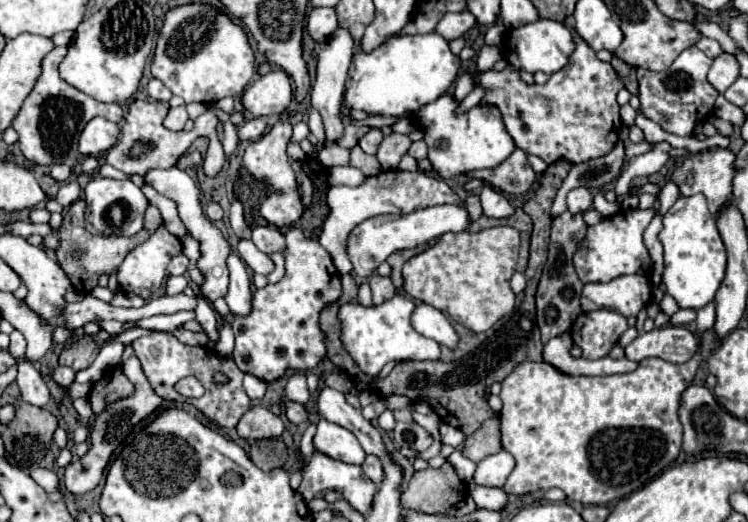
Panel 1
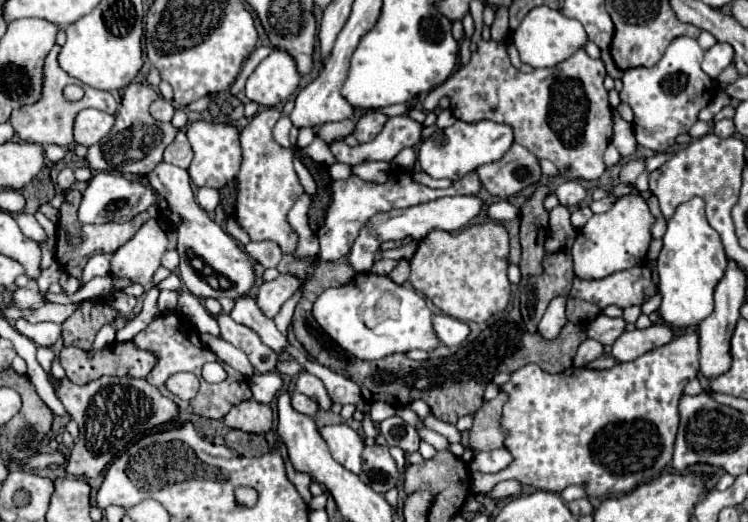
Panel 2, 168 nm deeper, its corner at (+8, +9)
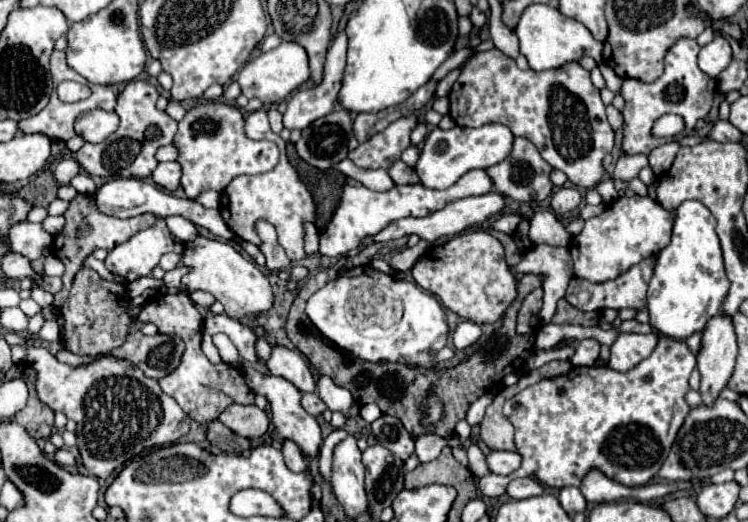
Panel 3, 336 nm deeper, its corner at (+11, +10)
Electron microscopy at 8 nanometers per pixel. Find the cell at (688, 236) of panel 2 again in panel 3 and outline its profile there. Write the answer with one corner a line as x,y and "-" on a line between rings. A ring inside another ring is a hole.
684,201
674,215
672,239
658,253
654,275
648,287
650,325
672,339
686,339
702,331
708,317
720,311
720,305
730,289
724,273
722,249
714,231
716,219
700,201

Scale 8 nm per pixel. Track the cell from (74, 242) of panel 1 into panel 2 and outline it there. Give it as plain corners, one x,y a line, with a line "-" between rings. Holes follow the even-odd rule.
69,190
65,194
65,202
61,206
61,216
59,216
59,222
57,222
57,250
55,250
55,258
59,262
59,266
75,276
75,278
81,278
81,272
87,264
87,260
95,254
113,254
117,248
121,248
129,238
135,236
135,232
149,220
149,218
157,218
161,214
159,208
151,206
151,210
145,210
143,214
135,216
133,220
129,222
123,222
123,224
117,224
117,222
107,222
107,224
81,224
77,220
77,208
79,208
79,196
81,192
79,190

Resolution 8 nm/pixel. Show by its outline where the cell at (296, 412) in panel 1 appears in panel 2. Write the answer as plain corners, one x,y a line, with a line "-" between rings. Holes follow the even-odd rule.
295,392
293,396
291,396
291,400
293,400
293,408
297,410
297,412
301,412
301,414
307,414
307,416
315,416
321,408
311,400
311,398
307,398
305,394
299,394
299,392

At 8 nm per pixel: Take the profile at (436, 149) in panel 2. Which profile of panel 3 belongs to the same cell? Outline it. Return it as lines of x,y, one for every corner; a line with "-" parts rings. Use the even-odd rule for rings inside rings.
486,123
478,129
468,129
468,127
456,125
448,131
436,127
424,139
422,153
420,153
420,159
418,159
414,169
416,169
424,187
446,189
446,187
454,185
464,173
468,173
472,169
486,169
490,165
504,161
512,149
512,141
514,141
512,131
500,123

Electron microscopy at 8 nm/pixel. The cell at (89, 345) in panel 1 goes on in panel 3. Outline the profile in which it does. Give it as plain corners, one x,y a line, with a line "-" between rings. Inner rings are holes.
82,267
72,283
70,297
60,309
60,315
64,319
64,347
76,355
98,355
120,347
126,339
126,331
130,325
130,317
126,313
128,301
130,297
124,285
106,281
94,269

